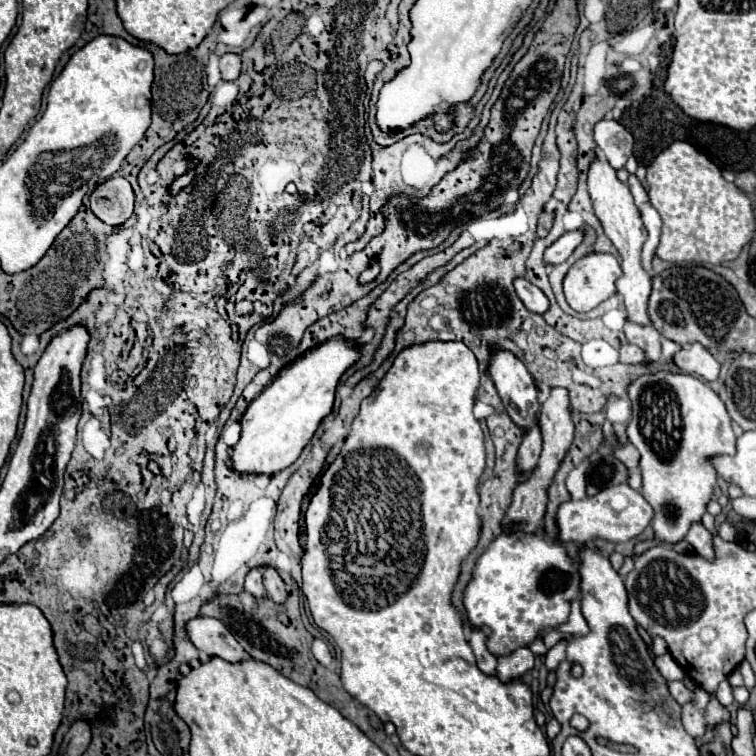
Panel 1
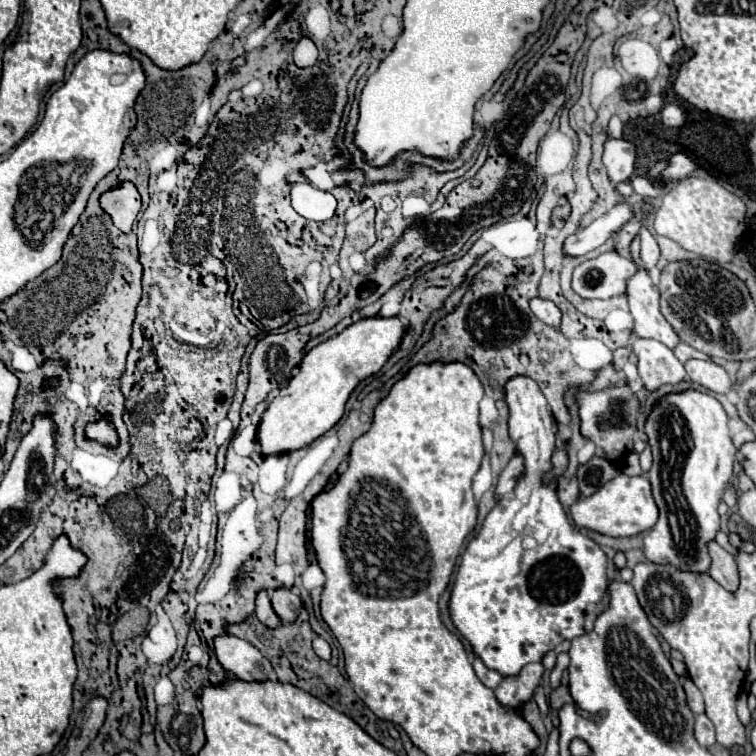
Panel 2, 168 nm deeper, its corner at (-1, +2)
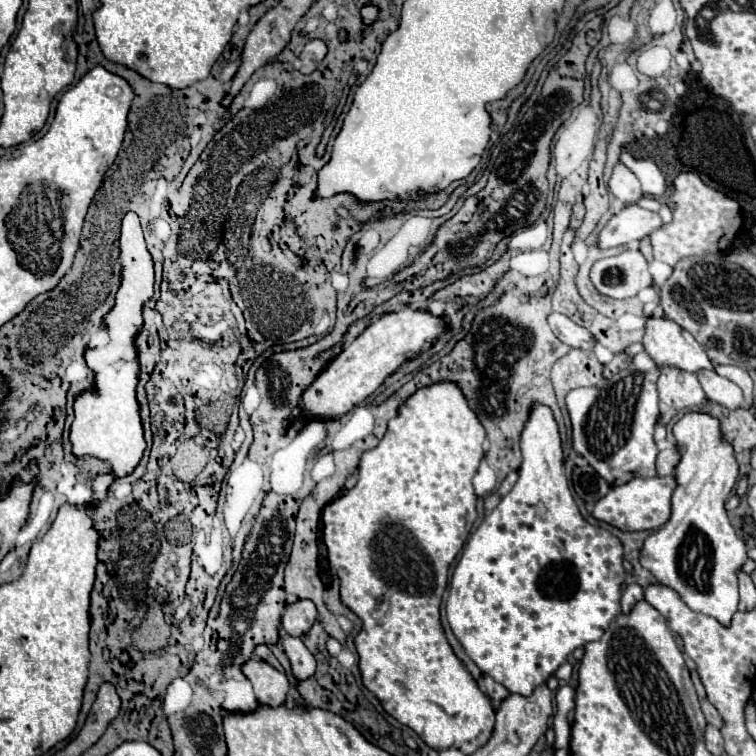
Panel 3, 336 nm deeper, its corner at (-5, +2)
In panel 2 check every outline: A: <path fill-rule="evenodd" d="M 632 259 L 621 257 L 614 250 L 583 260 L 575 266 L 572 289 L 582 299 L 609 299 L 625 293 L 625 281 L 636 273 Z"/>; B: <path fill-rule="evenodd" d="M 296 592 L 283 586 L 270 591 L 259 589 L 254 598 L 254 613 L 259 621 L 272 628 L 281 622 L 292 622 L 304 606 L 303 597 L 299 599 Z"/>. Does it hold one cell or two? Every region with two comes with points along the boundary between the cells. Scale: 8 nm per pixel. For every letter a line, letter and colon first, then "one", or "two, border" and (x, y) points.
A: one
B: two, border (269, 591), (270, 604), (282, 621)

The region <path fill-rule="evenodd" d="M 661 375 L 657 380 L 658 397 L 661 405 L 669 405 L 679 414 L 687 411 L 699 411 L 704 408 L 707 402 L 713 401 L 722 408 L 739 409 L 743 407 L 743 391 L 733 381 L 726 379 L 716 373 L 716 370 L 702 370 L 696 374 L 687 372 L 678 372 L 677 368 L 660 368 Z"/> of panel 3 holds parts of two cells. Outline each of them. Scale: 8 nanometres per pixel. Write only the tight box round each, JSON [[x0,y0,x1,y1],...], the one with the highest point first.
[[657,368,708,414],[696,370,743,410]]

